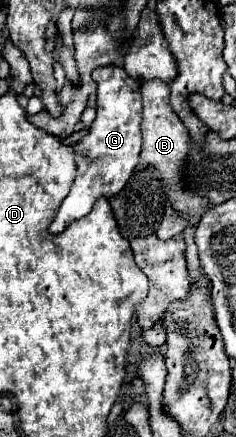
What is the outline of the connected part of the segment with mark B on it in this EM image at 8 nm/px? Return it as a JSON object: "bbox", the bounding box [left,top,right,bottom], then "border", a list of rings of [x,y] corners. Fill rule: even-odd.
{"bbox":[141,79,209,225],"border":[[[151,79],[151,81],[143,81],[141,83],[141,99],[143,99],[143,121],[141,121],[141,131],[143,131],[143,149],[141,149],[141,159],[149,165],[153,165],[155,169],[161,171],[161,175],[165,177],[167,185],[169,185],[169,201],[171,205],[181,211],[191,225],[195,225],[209,205],[207,201],[203,201],[203,197],[197,197],[189,191],[183,189],[181,185],[181,169],[183,163],[187,159],[189,153],[189,133],[183,125],[183,121],[179,121],[177,113],[171,109],[169,105],[169,85],[165,81],[159,79]]]}

